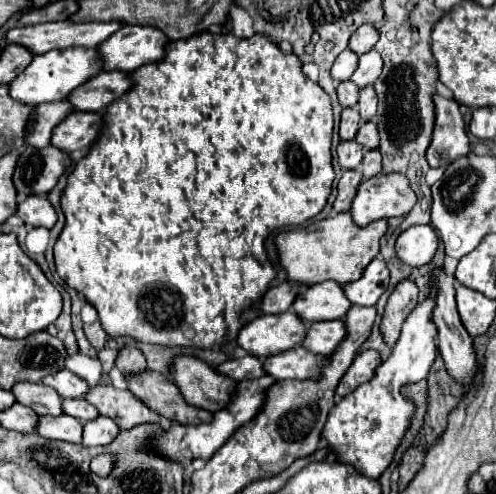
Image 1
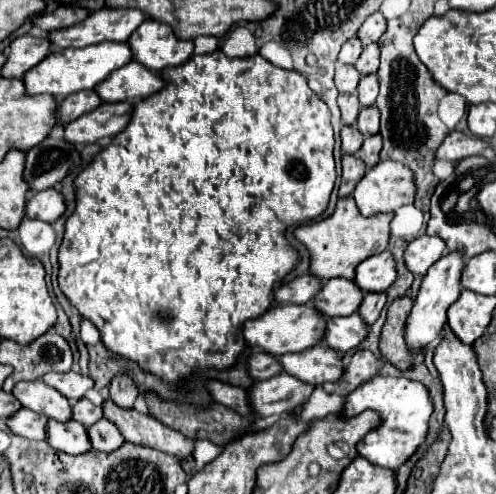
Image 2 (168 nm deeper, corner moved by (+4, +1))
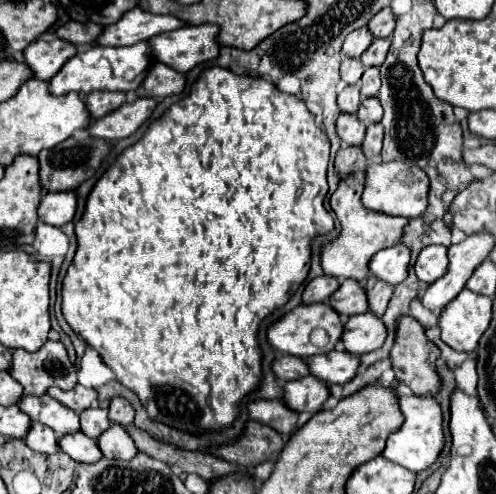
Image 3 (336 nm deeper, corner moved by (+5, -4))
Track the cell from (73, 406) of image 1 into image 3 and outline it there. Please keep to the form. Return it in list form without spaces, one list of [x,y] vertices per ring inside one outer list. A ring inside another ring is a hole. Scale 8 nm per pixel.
[[[92,407],[88,411],[82,411],[80,413],[80,423],[82,423],[82,431],[88,437],[98,439],[98,435],[104,433],[110,427],[110,423],[108,423],[108,411],[100,409],[100,407]]]

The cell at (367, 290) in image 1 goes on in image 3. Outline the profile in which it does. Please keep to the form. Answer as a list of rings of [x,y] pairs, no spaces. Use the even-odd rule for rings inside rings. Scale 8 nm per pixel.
[[[402,243],[376,253],[370,261],[370,273],[386,283],[398,285],[408,275],[410,263],[410,249]]]

